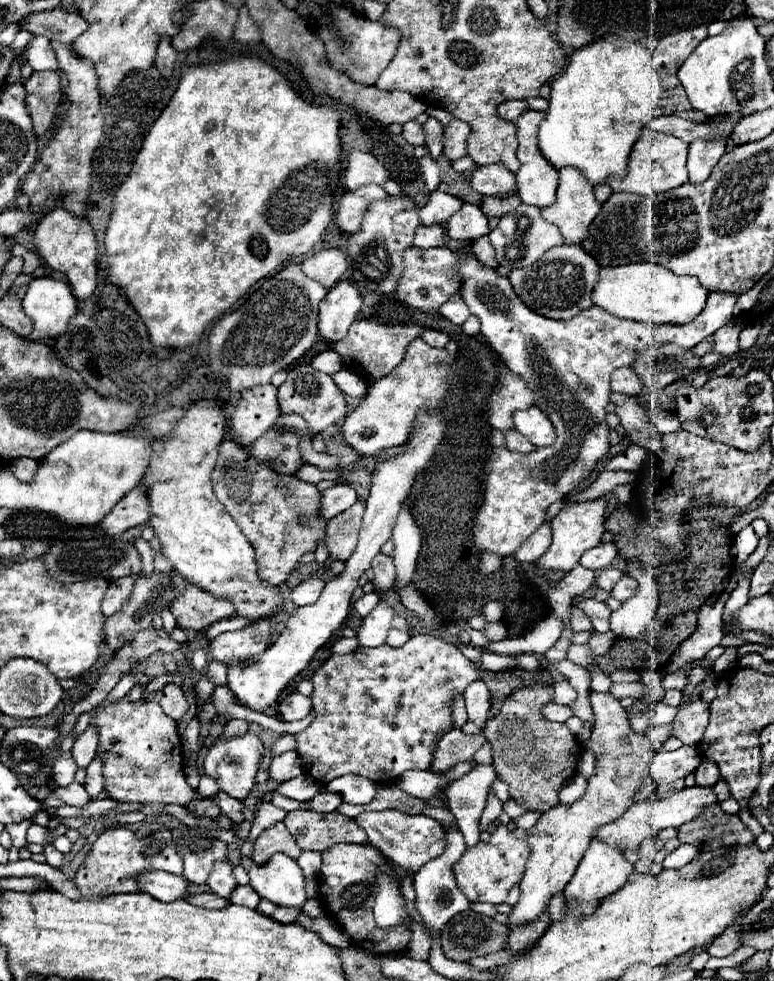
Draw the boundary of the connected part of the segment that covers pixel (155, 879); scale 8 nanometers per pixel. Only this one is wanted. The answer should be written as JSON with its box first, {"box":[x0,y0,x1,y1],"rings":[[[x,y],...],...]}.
{"box":[142,872,194,902],"rings":[[[146,872],[142,878],[142,892],[162,900],[162,902],[174,902],[180,898],[186,898],[194,888],[192,882],[188,882],[184,876],[176,876],[170,872]]]}

